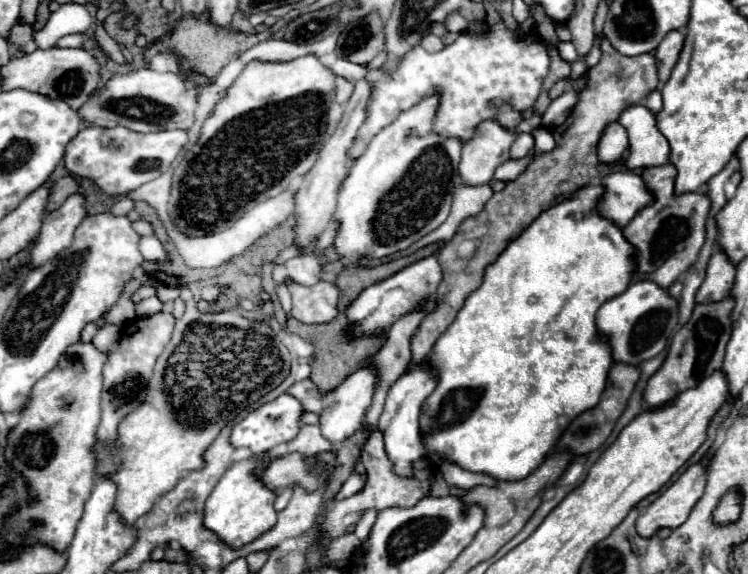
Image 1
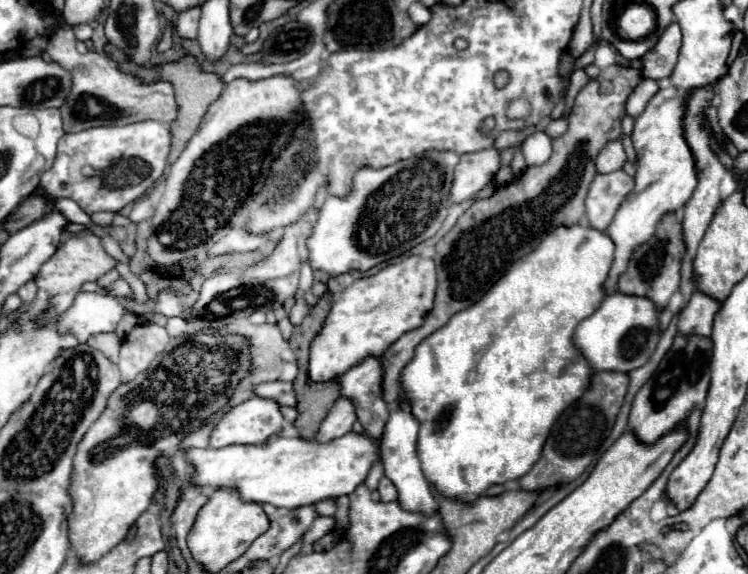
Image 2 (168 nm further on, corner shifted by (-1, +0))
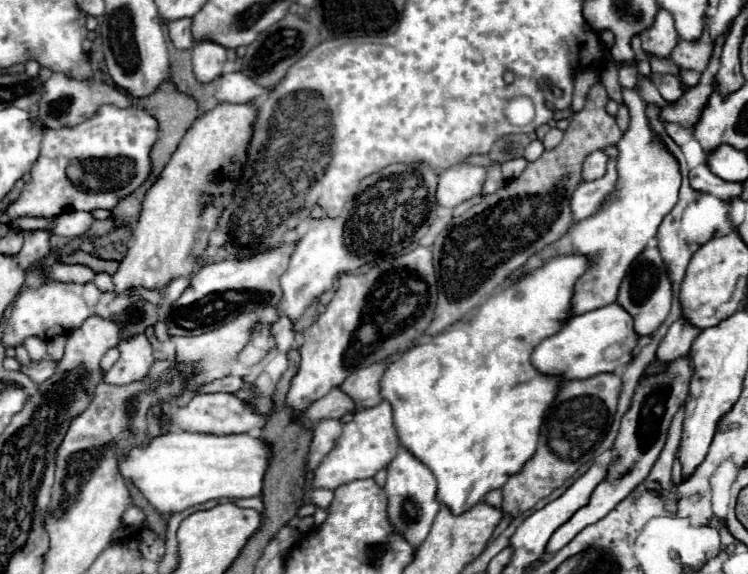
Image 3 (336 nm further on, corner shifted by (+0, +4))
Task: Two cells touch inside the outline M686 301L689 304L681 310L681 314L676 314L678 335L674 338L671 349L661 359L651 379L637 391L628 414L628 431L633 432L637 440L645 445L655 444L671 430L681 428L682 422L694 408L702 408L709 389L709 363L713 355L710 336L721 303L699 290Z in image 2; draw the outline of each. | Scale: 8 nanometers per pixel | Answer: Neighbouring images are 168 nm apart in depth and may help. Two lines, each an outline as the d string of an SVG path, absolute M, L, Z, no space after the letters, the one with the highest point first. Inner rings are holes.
M696 290L686 301L689 301L689 304L681 310L681 314L679 312L676 314L678 336L710 337L715 314L721 303L699 290Z
M676 336L669 352L661 359L657 371L643 384L628 414L628 431L633 432L639 442L652 445L662 436L681 428L690 412L702 408L710 383L709 363L713 355L711 337Z

